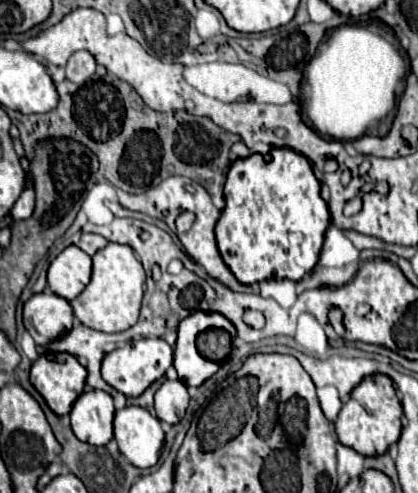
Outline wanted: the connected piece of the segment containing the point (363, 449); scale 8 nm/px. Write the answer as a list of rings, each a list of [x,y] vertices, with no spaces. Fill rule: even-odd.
[[[372,375],[350,393],[350,399],[338,413],[334,427],[342,445],[358,451],[364,457],[376,457],[384,455],[388,447],[400,439],[400,419],[402,405],[396,397],[392,381],[386,375]]]

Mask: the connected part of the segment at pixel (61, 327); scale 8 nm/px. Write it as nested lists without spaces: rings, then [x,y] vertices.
[[[52,291],[32,295],[24,303],[24,327],[36,345],[48,345],[64,337],[72,329],[72,321],[72,305]]]

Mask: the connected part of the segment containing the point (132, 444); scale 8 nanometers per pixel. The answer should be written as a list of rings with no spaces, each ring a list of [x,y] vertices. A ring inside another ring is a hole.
[[[130,405],[130,407],[116,411],[116,415],[114,415],[114,439],[118,441],[120,453],[134,467],[148,469],[148,467],[154,467],[160,459],[160,449],[164,445],[164,431],[160,427],[160,421],[156,417],[152,417],[144,407]]]

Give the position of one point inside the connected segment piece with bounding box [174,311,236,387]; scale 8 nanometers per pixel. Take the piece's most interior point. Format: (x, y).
(193, 369)

